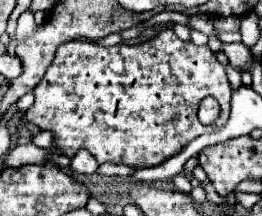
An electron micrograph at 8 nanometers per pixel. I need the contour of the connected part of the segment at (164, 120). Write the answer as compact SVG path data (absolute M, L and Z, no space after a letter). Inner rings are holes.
M162 30L162 34L136 46L120 44L106 48L86 39L64 42L56 50L56 58L42 82L34 88L34 96L34 104L24 114L26 120L40 130L52 132L56 144L68 158L74 158L74 154L84 148L100 164L116 162L134 168L150 168L178 154L186 142L206 132L220 130L230 116L232 90L224 66L208 46L182 42L172 30ZM206 96L216 98L220 104L220 116L211 125L203 125L197 116L198 106Z

